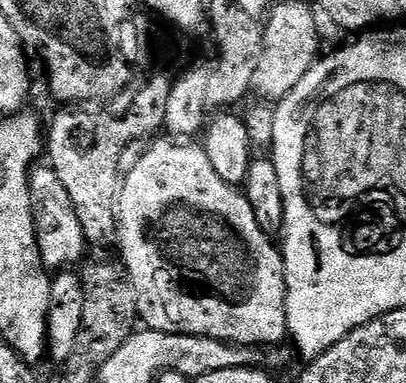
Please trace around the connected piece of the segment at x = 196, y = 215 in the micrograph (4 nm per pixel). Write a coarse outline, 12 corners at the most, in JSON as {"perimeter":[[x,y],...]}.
{"perimeter":[[156,138],[116,197],[153,332],[288,336],[281,249],[203,147]]}

